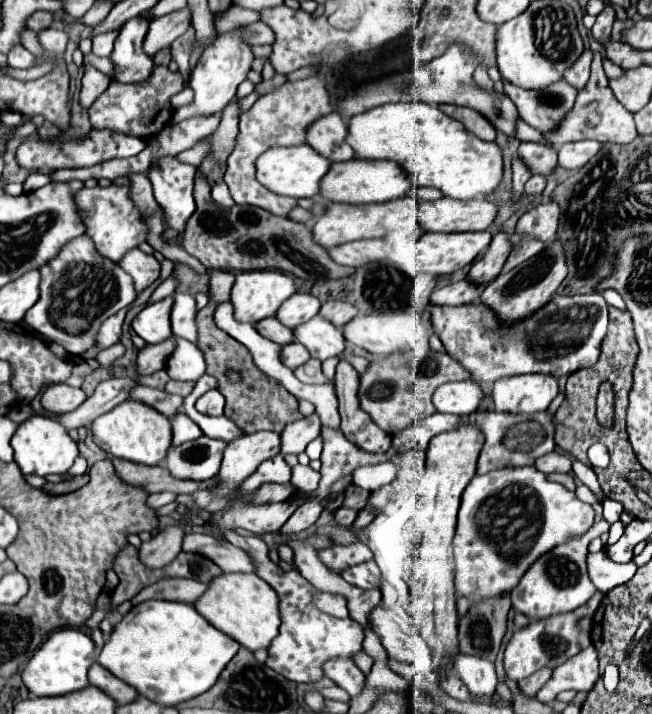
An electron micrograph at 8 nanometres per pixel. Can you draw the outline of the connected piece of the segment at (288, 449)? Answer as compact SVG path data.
M317 413L303 417L297 423L295 421L289 423L281 433L281 455L287 453L299 455L319 435L321 435L321 421Z

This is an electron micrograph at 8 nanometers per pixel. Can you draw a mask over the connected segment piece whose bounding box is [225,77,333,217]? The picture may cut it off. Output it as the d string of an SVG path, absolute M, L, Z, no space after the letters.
M309 77L305 81L295 81L295 83L285 83L281 89L275 93L269 93L265 97L260 97L255 105L241 115L239 123L239 135L235 139L235 149L227 159L227 171L225 171L225 183L231 191L231 197L239 205L253 205L261 207L273 215L287 217L293 207L297 207L297 199L291 197L281 197L265 189L257 179L255 179L255 161L265 149L269 147L289 147L289 145L301 145L305 143L305 133L307 127L331 113L331 101L329 93L325 89L325 83L319 77Z

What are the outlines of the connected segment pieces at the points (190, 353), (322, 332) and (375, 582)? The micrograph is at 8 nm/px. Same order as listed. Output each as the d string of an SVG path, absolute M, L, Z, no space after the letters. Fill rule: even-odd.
M177 339L175 349L167 359L165 371L175 381L197 381L205 373L203 353L195 343Z
M315 315L311 321L295 327L293 335L301 345L305 345L311 357L319 361L341 355L345 351L345 337L341 329L325 321L321 315Z
M371 561L359 563L353 569L343 571L343 579L349 581L351 585L357 585L361 589L379 589L381 585L381 573L379 567Z

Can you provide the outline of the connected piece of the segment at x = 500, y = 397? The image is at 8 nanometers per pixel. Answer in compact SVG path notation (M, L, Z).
M513 375L493 385L493 403L499 413L533 415L549 407L557 397L559 387L555 377L545 375Z

